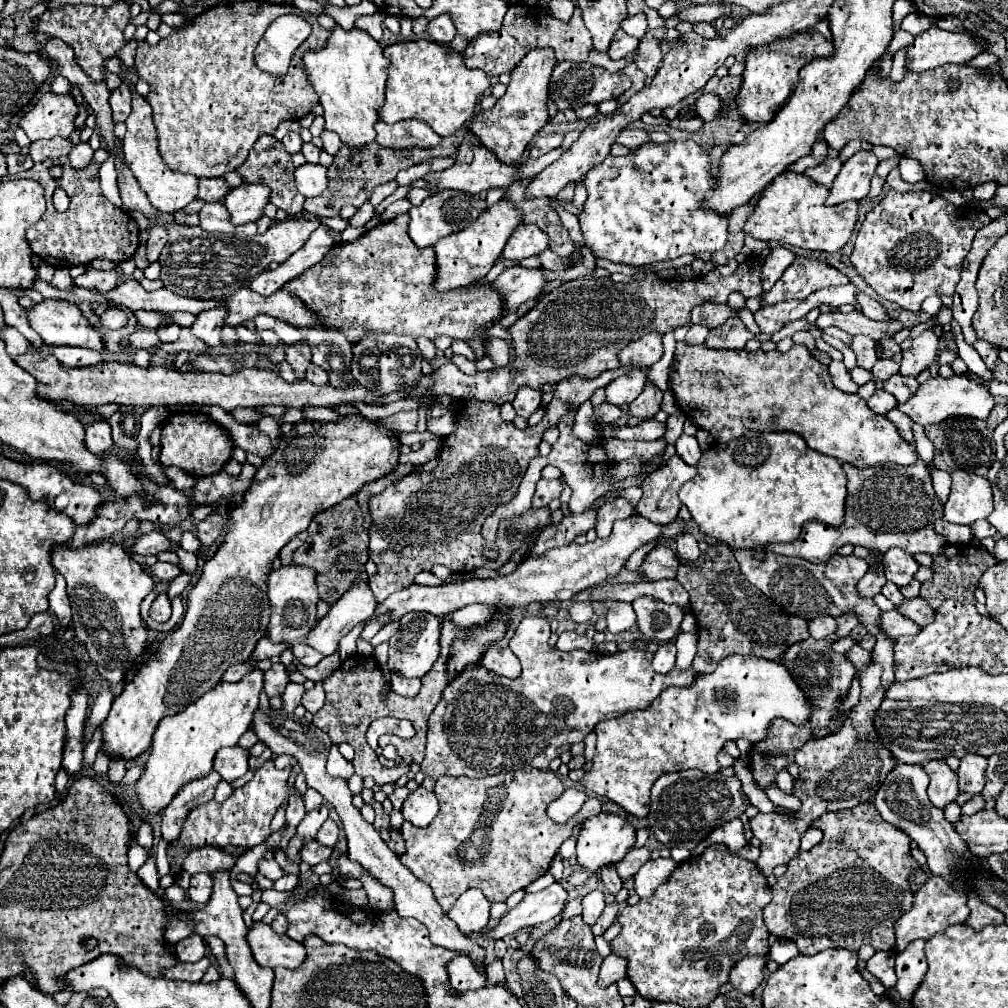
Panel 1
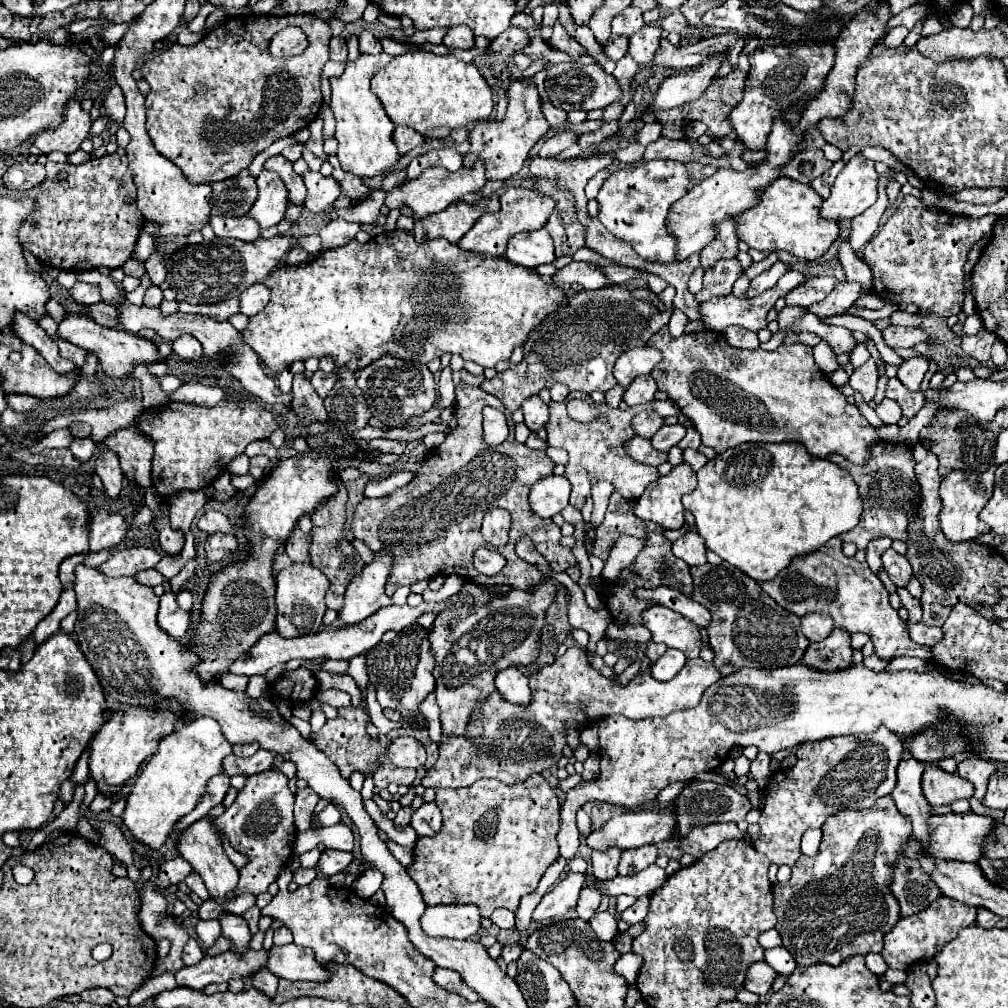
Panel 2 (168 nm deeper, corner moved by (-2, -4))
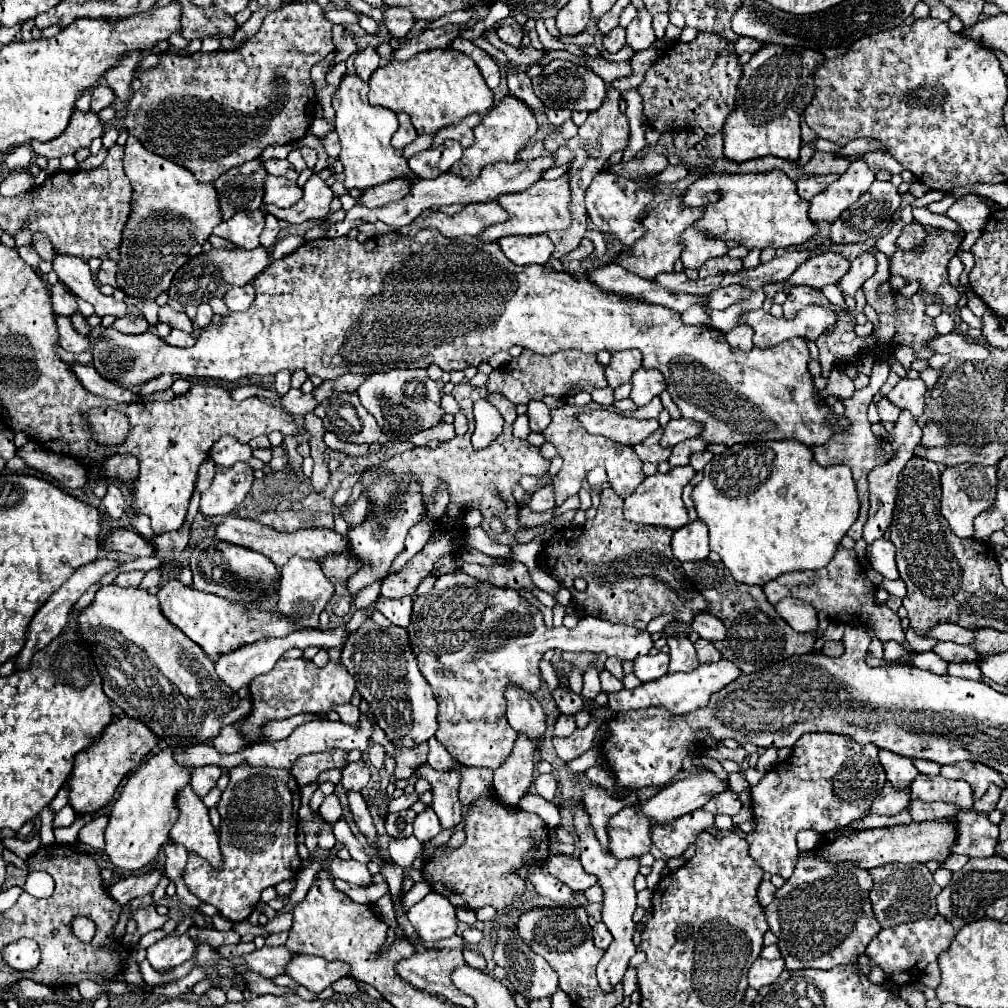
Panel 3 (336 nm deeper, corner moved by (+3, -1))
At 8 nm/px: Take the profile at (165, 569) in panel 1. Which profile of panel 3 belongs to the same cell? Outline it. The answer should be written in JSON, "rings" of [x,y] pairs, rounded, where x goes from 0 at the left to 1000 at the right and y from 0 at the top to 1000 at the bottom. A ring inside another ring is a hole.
{"rings":[[[135,565],[135,567],[119,567],[117,571],[115,571],[115,575],[113,575],[113,579],[117,579],[117,581],[137,581],[139,579],[139,575],[143,573],[143,569],[145,567],[141,567],[141,565]]]}

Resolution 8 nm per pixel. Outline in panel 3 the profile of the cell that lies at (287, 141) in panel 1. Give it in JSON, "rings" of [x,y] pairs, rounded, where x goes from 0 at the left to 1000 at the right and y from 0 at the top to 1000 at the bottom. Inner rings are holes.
{"rings":[[[280,143],[280,145],[266,145],[262,151],[260,151],[260,157],[262,159],[266,159],[266,157],[284,157],[286,153],[288,153],[288,149],[290,149],[292,145],[290,143]]]}

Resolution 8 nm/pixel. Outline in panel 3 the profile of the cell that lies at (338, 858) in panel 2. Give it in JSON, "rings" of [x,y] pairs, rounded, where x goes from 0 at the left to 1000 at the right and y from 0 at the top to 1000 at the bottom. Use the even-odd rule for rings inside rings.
{"rings":[[[333,849],[333,851],[327,853],[325,865],[327,865],[329,871],[339,871],[339,873],[355,877],[355,879],[369,877],[369,867],[365,865],[363,857],[357,857],[353,853],[337,853]]]}

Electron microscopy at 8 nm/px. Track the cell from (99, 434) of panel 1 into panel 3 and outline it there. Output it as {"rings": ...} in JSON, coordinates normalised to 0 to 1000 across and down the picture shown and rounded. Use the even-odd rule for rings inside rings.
{"rings":[[[107,480],[107,488],[103,490],[101,500],[103,500],[105,508],[107,508],[113,516],[117,516],[117,514],[123,510],[123,506],[125,506],[125,494],[123,494],[121,486],[119,486],[115,480]]]}

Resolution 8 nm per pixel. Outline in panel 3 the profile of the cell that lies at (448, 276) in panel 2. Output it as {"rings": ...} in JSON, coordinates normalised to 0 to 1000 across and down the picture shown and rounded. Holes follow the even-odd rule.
{"rings":[[[417,228],[413,234],[403,234],[403,232],[397,232],[397,230],[385,230],[385,232],[377,232],[377,234],[365,236],[361,242],[355,240],[355,238],[349,238],[345,234],[341,234],[341,236],[315,236],[315,238],[302,240],[294,250],[290,250],[290,252],[278,256],[278,258],[270,258],[268,264],[258,274],[254,274],[250,284],[254,286],[254,298],[250,300],[250,304],[244,310],[228,310],[224,315],[212,313],[208,323],[198,331],[198,335],[194,337],[194,341],[190,345],[173,345],[173,343],[165,341],[163,337],[159,337],[149,327],[145,327],[145,329],[141,329],[137,333],[129,333],[129,331],[117,329],[113,325],[105,325],[99,331],[99,335],[97,335],[97,339],[95,339],[93,347],[91,347],[91,353],[93,353],[91,361],[93,361],[95,369],[99,373],[103,373],[105,377],[115,379],[119,383],[143,381],[149,375],[155,375],[159,371],[179,371],[179,373],[194,373],[194,375],[204,373],[204,375],[216,375],[216,377],[232,379],[236,375],[252,373],[252,371],[256,371],[256,373],[274,371],[274,369],[278,369],[282,365],[288,367],[288,369],[290,367],[304,367],[306,371],[315,371],[319,377],[329,377],[329,375],[335,375],[335,373],[345,371],[345,369],[367,371],[367,369],[381,369],[381,367],[389,367],[389,365],[425,365],[427,361],[435,361],[442,369],[446,369],[446,367],[460,367],[464,363],[474,363],[478,359],[484,359],[484,355],[488,351],[492,351],[496,347],[506,347],[510,341],[514,341],[514,343],[518,343],[518,345],[522,345],[526,349],[532,349],[532,351],[552,351],[554,347],[562,347],[562,345],[573,345],[573,347],[577,347],[581,351],[595,349],[599,345],[605,347],[605,349],[633,345],[639,351],[639,365],[653,367],[653,369],[659,371],[661,387],[665,389],[667,397],[675,405],[677,415],[690,417],[696,423],[694,435],[700,437],[702,440],[726,442],[726,440],[744,438],[744,437],[790,435],[796,440],[800,440],[802,444],[806,444],[806,442],[819,440],[825,435],[825,431],[837,429],[837,425],[841,425],[841,415],[839,413],[829,413],[827,421],[821,419],[821,415],[827,413],[827,411],[825,411],[825,405],[819,401],[819,397],[812,393],[813,389],[810,387],[808,377],[806,377],[806,373],[802,369],[804,347],[802,347],[800,335],[792,333],[792,335],[780,337],[778,341],[774,341],[770,345],[764,345],[764,347],[746,345],[744,349],[738,349],[734,345],[726,345],[718,337],[718,329],[714,329],[714,327],[710,327],[706,323],[681,323],[681,321],[675,319],[675,312],[671,312],[671,310],[667,310],[667,308],[663,308],[659,304],[645,304],[645,302],[637,302],[637,300],[629,300],[629,298],[617,298],[613,292],[597,290],[593,284],[589,284],[581,276],[569,276],[569,274],[565,274],[562,270],[552,270],[552,268],[540,266],[536,262],[512,264],[510,260],[506,260],[500,254],[498,246],[492,240],[490,242],[480,242],[480,240],[476,240],[470,234],[440,236],[433,228]]]}

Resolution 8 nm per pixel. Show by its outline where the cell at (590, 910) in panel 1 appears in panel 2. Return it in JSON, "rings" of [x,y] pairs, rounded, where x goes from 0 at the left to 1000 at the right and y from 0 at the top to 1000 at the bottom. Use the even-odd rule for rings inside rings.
{"rings":[[[604,904],[592,906],[584,916],[586,916],[588,924],[592,926],[592,930],[598,932],[598,934],[608,934],[608,932],[612,930],[612,926],[614,926],[614,922],[612,922],[612,912],[610,912]]]}

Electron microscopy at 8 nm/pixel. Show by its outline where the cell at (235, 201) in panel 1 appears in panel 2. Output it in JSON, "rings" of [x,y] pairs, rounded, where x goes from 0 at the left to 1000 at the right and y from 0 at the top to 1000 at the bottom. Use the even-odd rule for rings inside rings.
{"rings":[[[261,168],[259,174],[255,176],[255,186],[257,186],[257,195],[251,207],[247,209],[247,215],[255,217],[259,227],[265,227],[275,223],[283,215],[287,191],[277,174],[265,168]]]}

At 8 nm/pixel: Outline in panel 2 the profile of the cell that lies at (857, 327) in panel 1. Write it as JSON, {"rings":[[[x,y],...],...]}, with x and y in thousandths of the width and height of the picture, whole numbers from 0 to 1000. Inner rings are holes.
{"rings":[[[882,322],[876,328],[876,336],[882,344],[908,344],[912,340],[918,340],[918,342],[924,340],[924,334],[916,326],[890,324],[890,322]]]}

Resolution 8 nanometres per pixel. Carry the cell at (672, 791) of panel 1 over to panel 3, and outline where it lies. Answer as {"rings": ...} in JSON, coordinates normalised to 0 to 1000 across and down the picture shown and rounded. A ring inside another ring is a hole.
{"rings":[[[718,784],[714,786],[714,790],[706,790],[706,794],[702,794],[702,798],[698,800],[698,804],[706,806],[706,808],[722,808],[728,810],[734,804],[734,794],[732,788],[726,784]]]}

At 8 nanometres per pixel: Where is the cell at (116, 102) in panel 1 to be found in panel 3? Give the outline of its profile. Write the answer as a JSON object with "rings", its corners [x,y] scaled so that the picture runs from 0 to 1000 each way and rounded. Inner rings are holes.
{"rings":[[[95,85],[93,89],[91,89],[91,111],[99,111],[101,107],[107,107],[107,105],[111,105],[113,103],[113,99],[115,99],[115,95],[113,95],[113,91],[111,91],[111,87],[107,87],[107,85]]]}

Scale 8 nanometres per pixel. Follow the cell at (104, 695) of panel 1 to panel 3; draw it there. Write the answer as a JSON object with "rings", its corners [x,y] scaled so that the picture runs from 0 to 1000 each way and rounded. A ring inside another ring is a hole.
{"rings":[[[67,776],[63,778],[63,782],[60,782],[60,786],[56,788],[56,792],[50,796],[50,802],[54,804],[54,806],[58,806],[60,802],[63,802],[67,798]]]}

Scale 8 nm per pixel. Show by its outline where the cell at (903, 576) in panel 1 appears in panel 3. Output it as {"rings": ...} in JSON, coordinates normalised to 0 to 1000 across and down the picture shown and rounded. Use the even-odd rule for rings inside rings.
{"rings":[[[869,536],[861,542],[861,558],[867,565],[871,565],[881,575],[891,575],[891,563],[887,558],[887,540],[883,536]]]}

